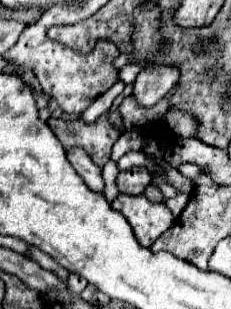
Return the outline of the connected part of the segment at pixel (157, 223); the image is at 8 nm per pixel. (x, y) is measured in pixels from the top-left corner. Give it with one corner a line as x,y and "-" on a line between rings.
118,194
112,208
126,216
142,246
152,246
154,240
174,224
170,210
164,204
148,202
146,196

